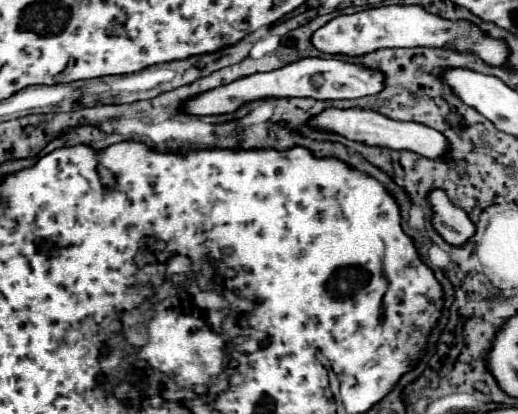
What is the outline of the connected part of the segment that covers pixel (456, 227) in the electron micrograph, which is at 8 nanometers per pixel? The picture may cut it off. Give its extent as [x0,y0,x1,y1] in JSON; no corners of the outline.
[427,189,475,245]

